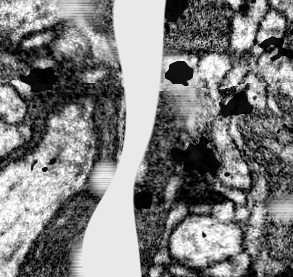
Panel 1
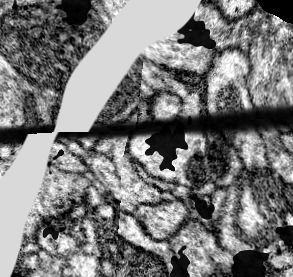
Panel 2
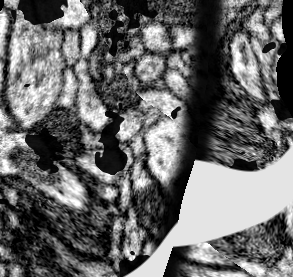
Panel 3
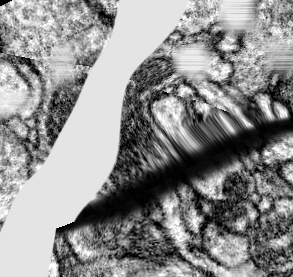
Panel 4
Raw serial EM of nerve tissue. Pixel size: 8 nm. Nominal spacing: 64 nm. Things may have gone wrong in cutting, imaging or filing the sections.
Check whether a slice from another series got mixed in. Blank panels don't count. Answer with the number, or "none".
1

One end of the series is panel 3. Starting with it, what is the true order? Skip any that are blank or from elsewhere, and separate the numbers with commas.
3, 4, 2

